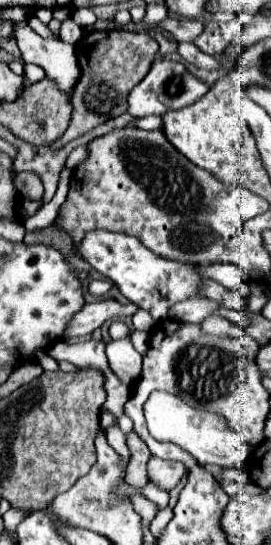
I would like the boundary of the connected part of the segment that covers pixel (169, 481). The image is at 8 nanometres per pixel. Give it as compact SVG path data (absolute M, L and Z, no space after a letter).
M151 457L147 463L147 479L149 483L155 483L159 489L171 491L183 475L185 467L179 461L163 461L159 457Z

